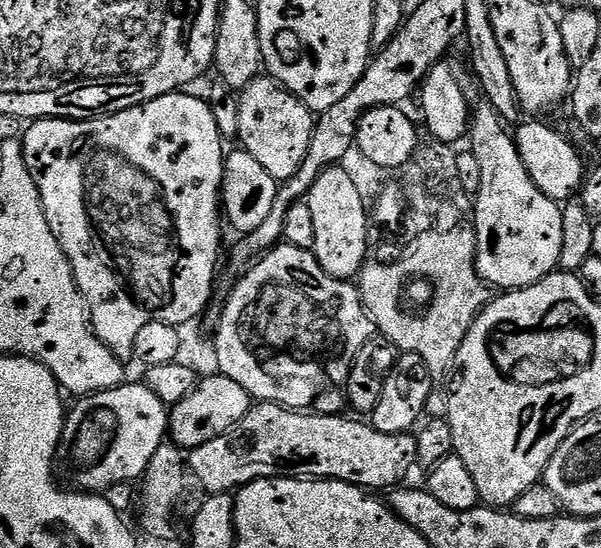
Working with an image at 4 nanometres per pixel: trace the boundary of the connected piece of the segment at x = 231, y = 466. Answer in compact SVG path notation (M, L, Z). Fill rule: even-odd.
M256 403L228 433L191 450L186 460L208 495L239 491L251 481L267 477L331 479L369 491L388 491L399 486L412 465L414 469L417 464L415 436L383 433L367 420L356 420L360 421L351 421L348 415L325 415Z

